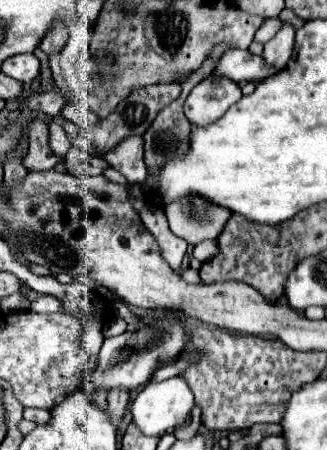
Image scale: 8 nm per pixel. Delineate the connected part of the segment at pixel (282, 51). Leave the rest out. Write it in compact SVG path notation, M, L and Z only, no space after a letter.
M281 20L281 30L265 44L263 60L275 66L277 70L283 70L293 54L293 46L295 46L295 28L291 22Z

